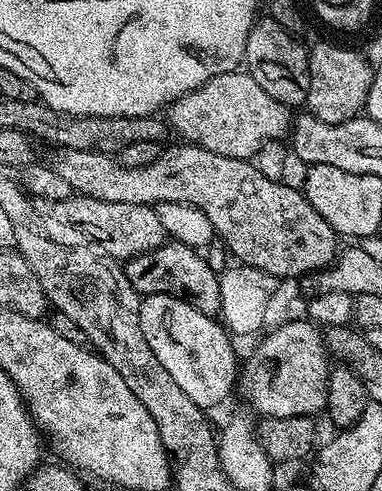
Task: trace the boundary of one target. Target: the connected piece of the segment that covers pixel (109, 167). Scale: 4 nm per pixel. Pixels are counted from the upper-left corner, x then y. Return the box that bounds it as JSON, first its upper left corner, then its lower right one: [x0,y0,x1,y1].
[51,143,339,279]

